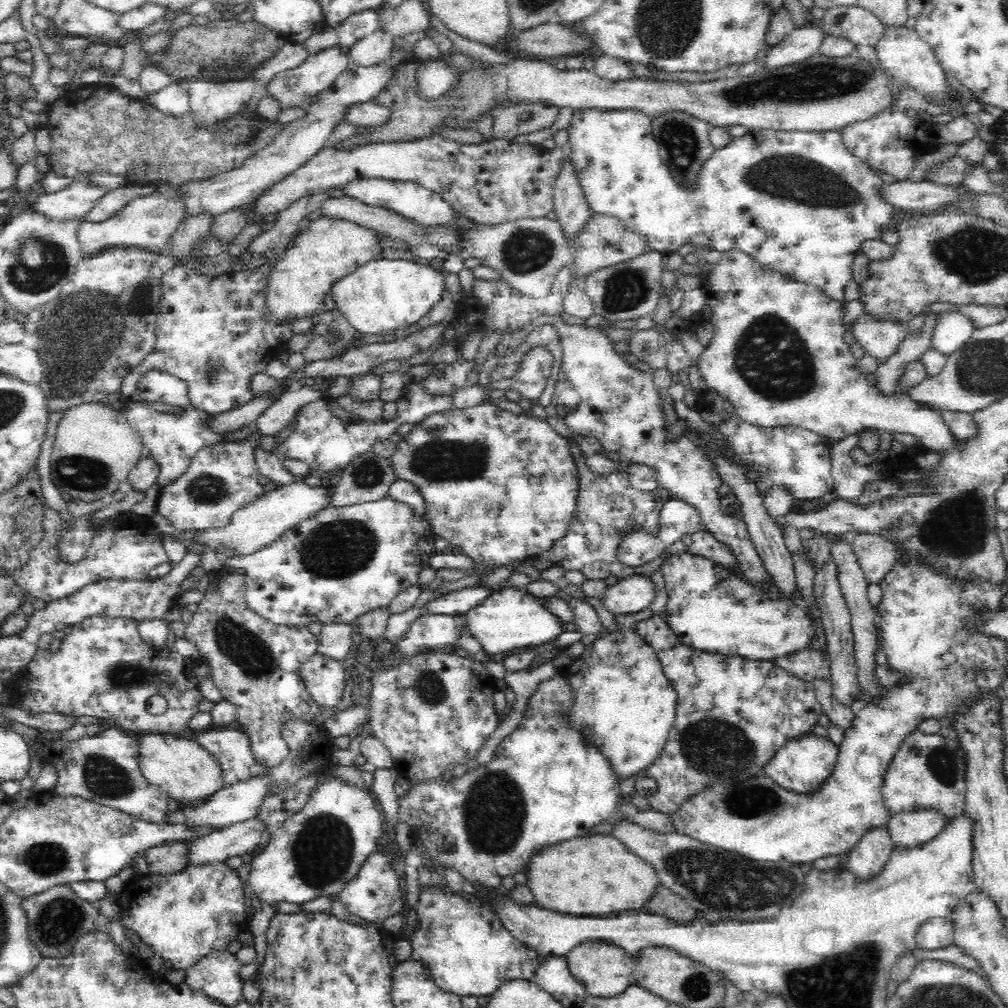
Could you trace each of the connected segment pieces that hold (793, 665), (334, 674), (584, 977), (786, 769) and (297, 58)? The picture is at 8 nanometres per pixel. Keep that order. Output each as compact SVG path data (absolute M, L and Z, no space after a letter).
M814 639L807 642L807 647L786 656L778 656L772 661L780 668L790 671L794 676L806 682L814 680L831 682L830 657Z
M318 652L302 664L300 676L306 683L308 693L320 706L338 708L342 700L348 698L349 690L344 682L346 670L341 664L340 660Z
M598 940L582 942L565 954L570 972L574 978L584 985L587 996L596 996L598 999L614 998L626 987L634 984L632 972L634 956L629 955L623 948Z
M803 735L800 739L788 742L780 748L764 766L761 774L788 792L810 795L812 792L818 792L822 784L832 775L838 754L839 746L832 743L828 737Z
M284 43L278 52L268 60L252 77L257 82L268 82L278 72L290 71L306 62L311 56L304 43Z

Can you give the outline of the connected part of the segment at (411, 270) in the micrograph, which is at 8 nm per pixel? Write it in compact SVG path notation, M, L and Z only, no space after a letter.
M374 259L360 266L332 288L337 311L361 336L391 334L419 322L445 292L444 271L430 263Z

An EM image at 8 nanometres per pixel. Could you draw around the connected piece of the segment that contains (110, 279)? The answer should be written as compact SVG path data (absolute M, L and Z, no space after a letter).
M118 246L101 250L93 257L82 258L72 280L55 300L41 307L43 319L39 321L36 333L39 335L37 353L44 368L42 391L46 396L48 418L83 403L106 401L110 394L121 389L128 372L132 372L152 352L157 340L156 320L163 294L161 279L165 269L161 264L156 253L139 248Z

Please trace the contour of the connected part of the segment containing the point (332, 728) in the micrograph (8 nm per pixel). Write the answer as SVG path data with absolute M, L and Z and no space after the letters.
M352 706L347 710L338 711L332 716L328 716L322 724L323 729L332 739L338 738L338 736L352 736L362 727L368 726L366 716L368 716L367 706Z

